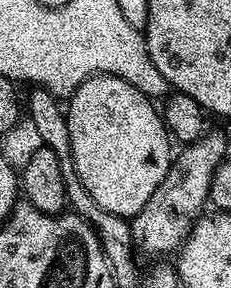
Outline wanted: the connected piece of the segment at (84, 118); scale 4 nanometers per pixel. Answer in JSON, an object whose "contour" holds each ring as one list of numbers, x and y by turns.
{"contour":[[97,74,88,79,68,99,65,107,68,134,72,140,72,160,80,176,80,184,104,208,123,220,133,219,134,215,152,200,152,196,166,178,172,165,172,138,167,133,163,115,159,107,140,88,132,88,128,80,111,74]]}

